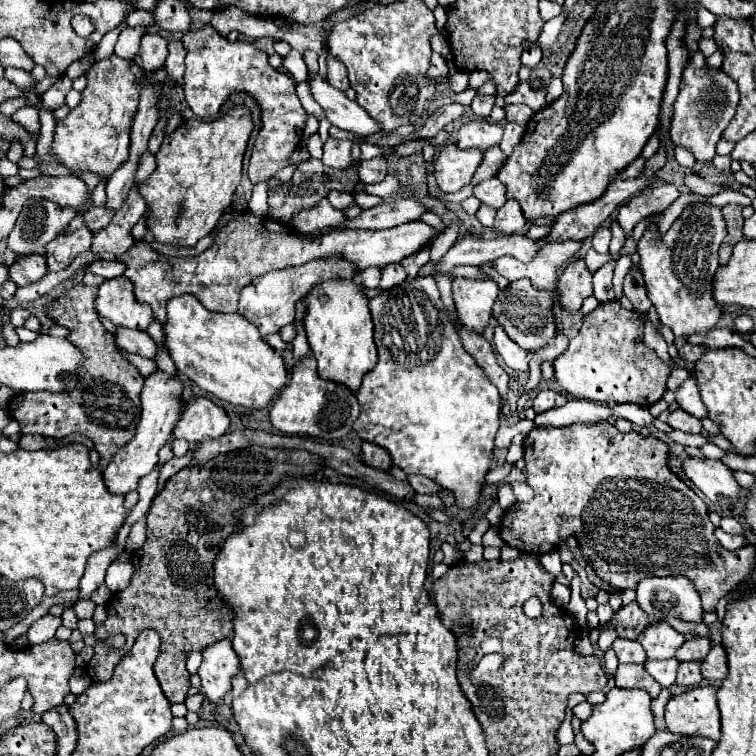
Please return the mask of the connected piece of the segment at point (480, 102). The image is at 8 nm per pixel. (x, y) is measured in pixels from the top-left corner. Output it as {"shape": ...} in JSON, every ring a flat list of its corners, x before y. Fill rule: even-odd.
{"shape":[[477,94,471,102,471,110,481,116,481,118,487,118,491,114,491,108,495,106,495,98,493,96,485,96,485,94]]}

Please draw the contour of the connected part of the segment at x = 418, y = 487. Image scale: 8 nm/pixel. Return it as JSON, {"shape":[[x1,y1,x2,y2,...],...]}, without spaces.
{"shape":[[409,476,409,484,413,486,413,490,415,492,429,492,429,494,433,494,435,490,435,484,429,480,429,478,423,478,423,476]]}

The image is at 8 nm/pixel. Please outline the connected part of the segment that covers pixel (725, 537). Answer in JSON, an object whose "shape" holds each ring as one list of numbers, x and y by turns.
{"shape":[[721,528,715,530,715,536,717,536,719,544,721,544,723,548,727,548,727,550,739,550,739,548,743,548,743,546,747,544,747,540,745,540,743,536,731,536,731,534,723,532]]}

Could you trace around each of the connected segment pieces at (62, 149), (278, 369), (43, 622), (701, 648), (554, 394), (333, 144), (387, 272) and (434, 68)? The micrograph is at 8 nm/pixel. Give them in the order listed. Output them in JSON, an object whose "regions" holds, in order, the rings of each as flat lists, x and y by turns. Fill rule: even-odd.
{"regions":[[[109,56,97,60,87,70,87,88,81,92,81,102,55,128,53,154,71,170,91,170,107,180,129,154,129,128,139,104,139,80,143,70,133,60]],[[181,294,167,302,163,332,177,372,219,400,265,408,287,382,283,358,261,338,257,326,241,314,209,312,193,294]],[[45,614,41,616,39,620,35,620,27,632,25,632,25,642,27,644,43,644,47,640,51,640,55,636,55,630,61,626,61,618,59,616,51,616,51,614]],[[693,638,693,640,687,640,675,654,675,658,679,658,681,662,687,662,687,660,703,660,707,654,709,654,709,648,711,648,711,642,709,638]],[[541,390,535,400,533,400,533,410,537,414,543,414,551,408,557,408,557,406,563,406,567,402,567,396,565,394,559,394,559,390]],[[327,138,325,148,323,148,323,164,331,168,349,168,351,162,351,142,349,140,337,140,337,138]],[[387,264,385,268,381,268,381,290,389,290,391,286,399,286,403,280,407,280,405,270,401,268,401,264]],[[433,54,429,76,431,76,433,80,435,80,435,78,449,78,449,66,447,66,445,58,441,58,439,54]]]}

